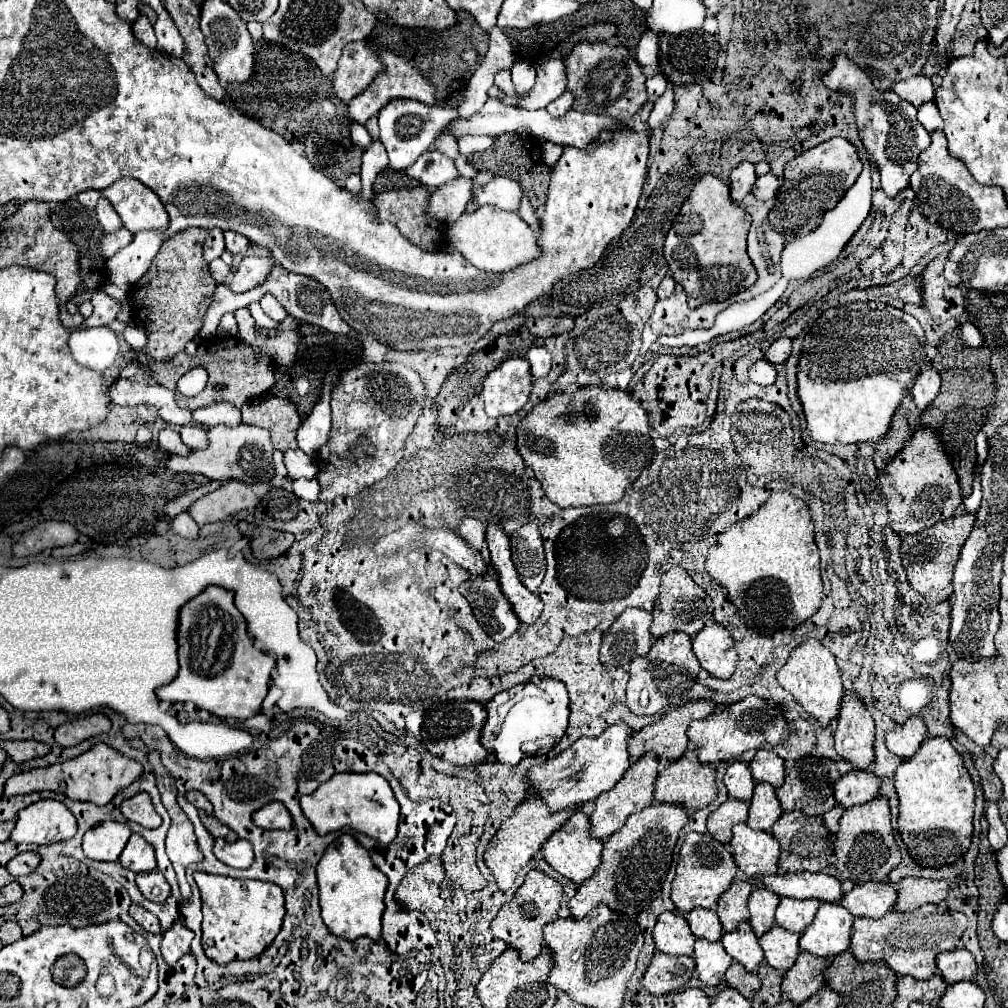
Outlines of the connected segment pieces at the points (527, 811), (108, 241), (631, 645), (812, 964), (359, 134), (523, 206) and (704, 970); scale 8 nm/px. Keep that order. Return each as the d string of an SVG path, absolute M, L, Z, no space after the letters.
M533 796L517 806L517 810L501 824L501 828L497 830L497 834L491 838L491 842L487 844L487 848L483 852L485 866L491 870L499 890L507 890L513 886L517 872L539 852L545 838L551 832L555 832L557 828L561 828L561 824L571 814L573 812L557 812L557 816L553 816L549 812L549 808L545 808L545 804L541 804L539 800L533 800Z
M119 228L117 232L111 232L107 234L103 240L101 240L101 256L107 260L111 258L113 254L117 254L121 248L125 248L127 244L131 244L133 240L133 234L127 230L127 228Z
M627 608L609 626L601 642L601 664L627 666L635 656L647 656L651 648L651 612Z
M801 952L797 956L797 962L783 976L783 998L787 998L793 1004L801 1004L807 998L811 998L817 990L821 990L821 972L825 970L825 964L829 964L829 960Z
M353 124L353 126L351 126L351 140L353 140L357 146L361 146L361 148L367 148L367 146L373 142L371 136L369 136L369 132L367 132L367 128L361 126L361 124Z
M523 198L521 200L521 204L519 204L519 212L517 212L529 226L533 226L533 228L537 228L539 230L539 218L533 214L533 210L531 210L531 204L529 204L529 200L527 198Z
M705 938L695 940L693 958L699 980L705 986L717 986L723 980L729 964L733 962L733 958L727 956L727 952L721 948L721 942L709 942Z

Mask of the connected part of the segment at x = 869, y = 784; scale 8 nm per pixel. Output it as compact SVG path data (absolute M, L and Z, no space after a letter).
M851 770L837 780L837 784L833 786L833 796L837 800L837 806L847 810L873 800L877 796L877 790L879 778L875 774Z

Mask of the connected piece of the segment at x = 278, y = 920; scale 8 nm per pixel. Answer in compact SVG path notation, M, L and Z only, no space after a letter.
M197 872L195 882L203 898L203 940L211 940L211 946L205 946L207 958L217 964L249 960L259 956L275 940L285 916L283 890L277 884L261 880L235 880L207 872Z

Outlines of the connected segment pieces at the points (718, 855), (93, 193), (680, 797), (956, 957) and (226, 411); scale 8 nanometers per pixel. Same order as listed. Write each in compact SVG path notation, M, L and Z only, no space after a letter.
M689 832L685 836L685 842L679 852L679 862L677 862L677 876L673 880L671 888L671 900L679 912L689 912L693 908L715 908L717 898L731 886L733 878L737 872L737 864L731 856L731 852L709 832L699 834L699 832Z
M85 190L77 196L77 200L85 206L85 208L95 208L98 200L101 198L101 192L99 190Z
M685 752L679 760L665 764L659 770L659 776L655 780L655 792L653 798L657 802L665 804L677 804L683 806L685 810L697 810L705 808L717 798L717 784L715 784L715 766L713 764L701 764L693 752Z
M965 948L939 952L935 956L935 964L937 964L939 976L947 984L955 984L955 982L961 982L961 980L971 980L975 976L975 972L977 972L975 958Z
M213 404L207 408L197 408L191 412L195 424L207 424L207 426L237 426L241 422L241 414L231 404Z

